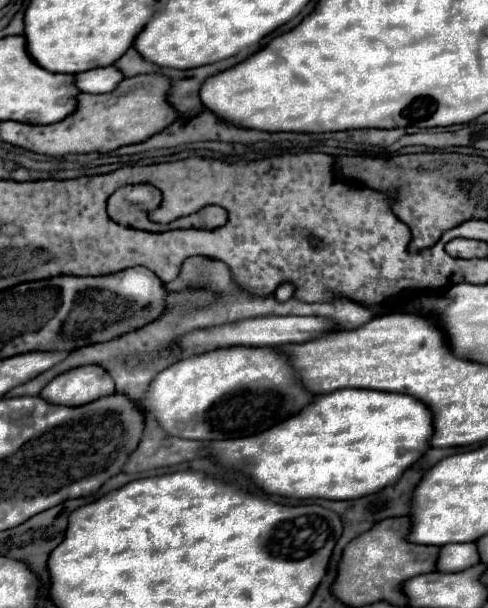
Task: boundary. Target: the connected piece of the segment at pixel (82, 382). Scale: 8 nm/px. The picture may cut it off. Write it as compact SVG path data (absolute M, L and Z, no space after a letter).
M83 365L57 375L43 387L39 395L41 399L45 397L45 401L51 401L51 405L77 407L93 403L99 397L107 397L113 391L113 379L101 365Z

